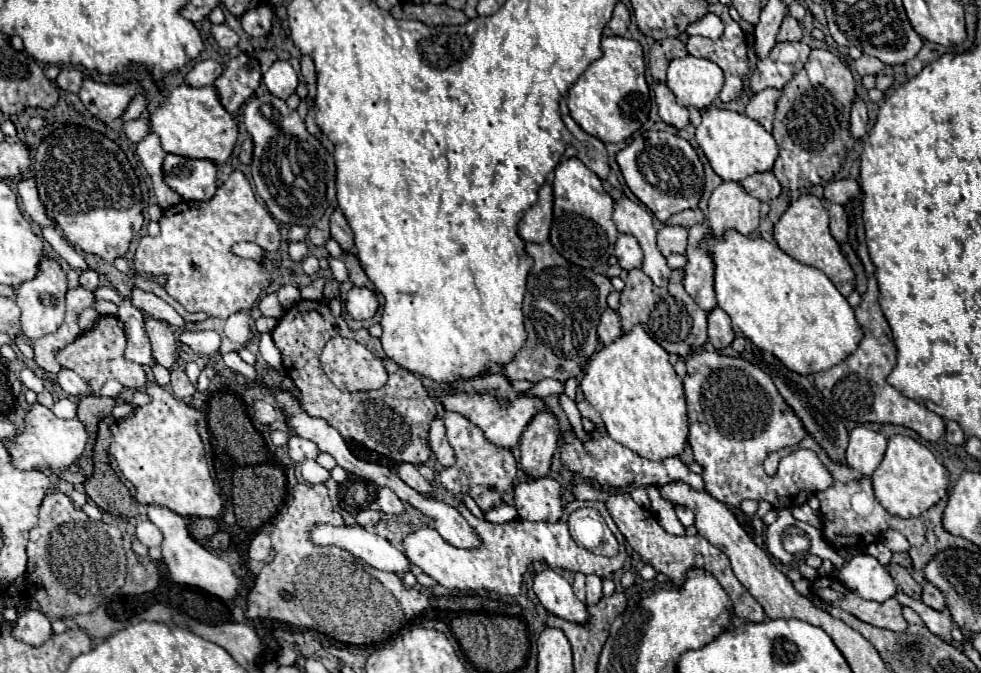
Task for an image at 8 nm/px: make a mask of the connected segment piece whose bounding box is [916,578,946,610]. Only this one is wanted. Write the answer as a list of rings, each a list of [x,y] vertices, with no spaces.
[[[916,578],[916,580],[922,586],[922,602],[934,610],[944,610],[946,608],[944,594],[936,586],[932,586],[926,578]]]

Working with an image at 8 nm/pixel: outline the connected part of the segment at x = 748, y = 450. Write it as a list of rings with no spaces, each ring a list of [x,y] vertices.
[[[702,350],[691,355],[685,360],[685,364],[687,373],[684,376],[684,392],[690,424],[688,442],[694,450],[694,460],[704,468],[702,480],[706,492],[726,506],[740,506],[744,500],[766,500],[772,504],[772,508],[786,508],[788,504],[784,504],[778,498],[778,492],[774,492],[762,464],[768,454],[792,444],[796,446],[806,436],[800,416],[784,402],[784,398],[780,398],[772,378],[741,356],[724,356],[717,351]]]

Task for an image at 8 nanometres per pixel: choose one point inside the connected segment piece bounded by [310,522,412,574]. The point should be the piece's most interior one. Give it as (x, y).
(373, 549)

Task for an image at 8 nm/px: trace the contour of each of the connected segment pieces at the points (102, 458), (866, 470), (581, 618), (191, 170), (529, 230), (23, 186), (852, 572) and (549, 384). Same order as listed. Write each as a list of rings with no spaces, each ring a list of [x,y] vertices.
[[[108,416],[98,424],[98,436],[94,444],[94,474],[90,480],[86,480],[84,488],[86,494],[106,512],[114,516],[146,516],[146,506],[138,504],[130,490],[122,484],[118,474],[110,468],[106,446],[110,444],[110,432],[108,426],[114,422],[112,416]]]
[[[858,426],[850,432],[850,442],[846,450],[848,464],[860,474],[870,476],[882,462],[886,452],[886,438],[880,432]]]
[[[546,568],[544,572],[538,572],[534,576],[532,590],[548,612],[552,612],[552,614],[556,614],[568,622],[582,624],[588,620],[586,604],[582,604],[574,596],[570,582],[564,576],[556,574],[554,570]]]
[[[166,154],[164,158],[164,182],[166,186],[170,186],[176,194],[182,196],[182,200],[208,200],[214,196],[216,192],[216,166],[210,160],[190,160],[184,156],[174,156],[174,154]]]
[[[544,182],[538,190],[538,200],[530,206],[518,224],[518,234],[526,242],[548,240],[548,230],[552,226],[552,186]]]
[[[32,178],[30,180],[22,180],[18,184],[18,194],[20,194],[20,200],[22,200],[24,212],[34,222],[38,222],[40,226],[54,226],[54,222],[44,212],[44,206],[42,206],[42,202],[38,198],[38,192],[36,192],[36,182]]]
[[[860,554],[852,558],[840,570],[840,582],[864,600],[884,602],[888,598],[894,598],[898,592],[888,570],[870,554]]]
[[[544,378],[540,382],[536,382],[530,390],[520,392],[520,396],[536,396],[536,398],[546,398],[550,394],[560,394],[564,390],[564,386],[558,380],[552,378]]]

